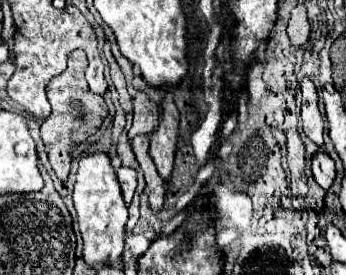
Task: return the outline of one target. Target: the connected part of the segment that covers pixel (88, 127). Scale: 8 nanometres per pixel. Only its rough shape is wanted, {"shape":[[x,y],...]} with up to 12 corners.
{"shape":[[86,53],[46,85],[52,115],[42,123],[54,173],[64,181],[72,153],[108,117],[90,91]]}

